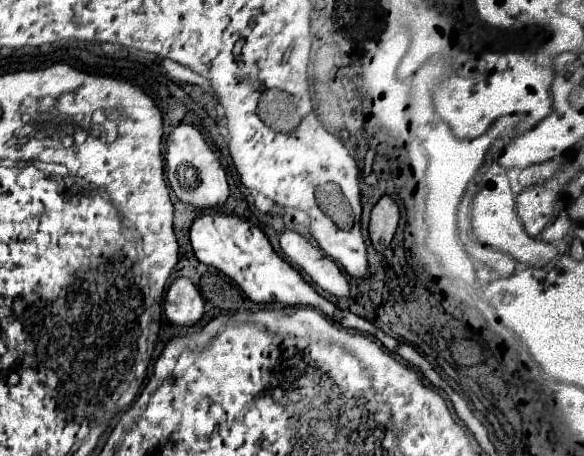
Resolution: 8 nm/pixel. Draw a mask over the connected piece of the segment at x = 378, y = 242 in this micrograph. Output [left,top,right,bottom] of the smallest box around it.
[368,197,400,253]

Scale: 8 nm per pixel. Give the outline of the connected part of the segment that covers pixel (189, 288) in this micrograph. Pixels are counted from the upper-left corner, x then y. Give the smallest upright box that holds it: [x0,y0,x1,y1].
[164,277,204,327]

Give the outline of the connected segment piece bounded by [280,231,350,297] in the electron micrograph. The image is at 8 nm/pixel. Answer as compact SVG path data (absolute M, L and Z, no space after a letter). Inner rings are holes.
M284 231L280 235L280 247L290 263L298 265L310 279L330 295L348 297L350 285L348 279L342 275L336 261L324 255L318 247L310 245L302 235L294 231Z

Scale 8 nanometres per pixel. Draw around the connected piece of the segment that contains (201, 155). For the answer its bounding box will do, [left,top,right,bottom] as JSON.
[166,123,230,209]

